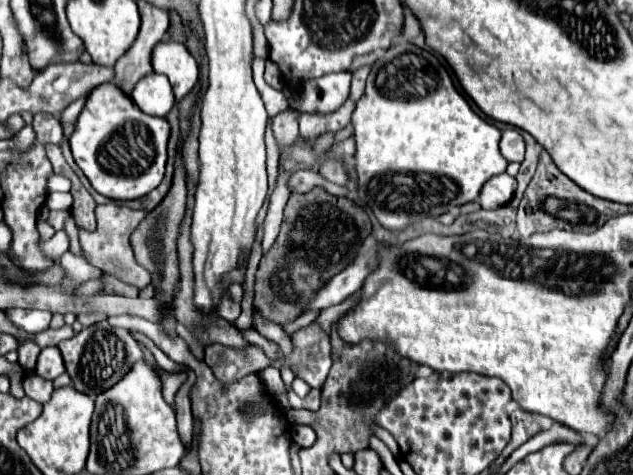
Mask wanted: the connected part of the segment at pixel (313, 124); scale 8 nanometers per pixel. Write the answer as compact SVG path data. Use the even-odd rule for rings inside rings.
M347 100L339 110L329 112L329 114L301 114L299 116L299 132L305 140L313 140L323 132L337 132L345 128L351 122L355 104Z

